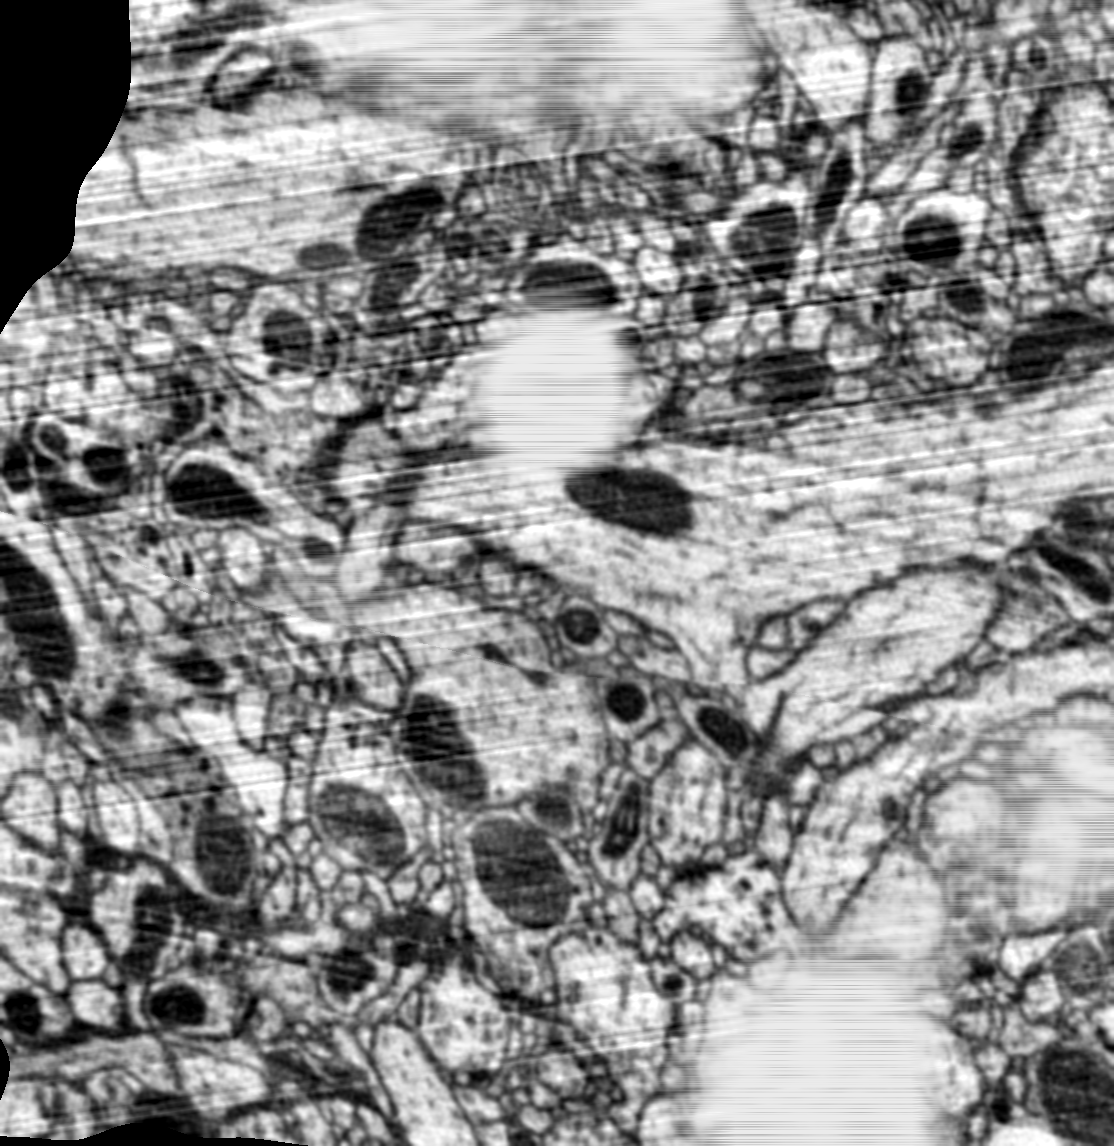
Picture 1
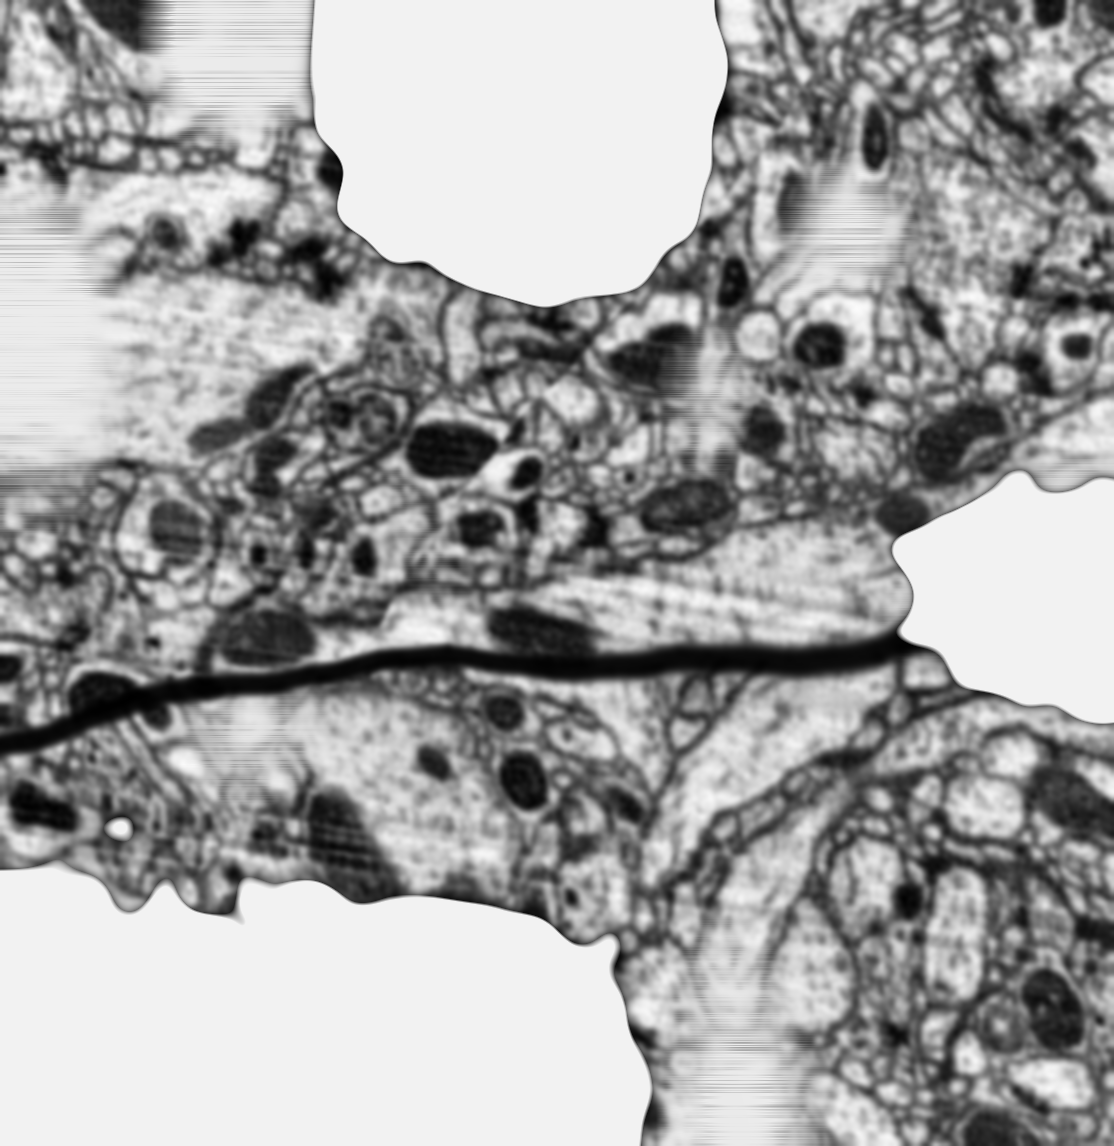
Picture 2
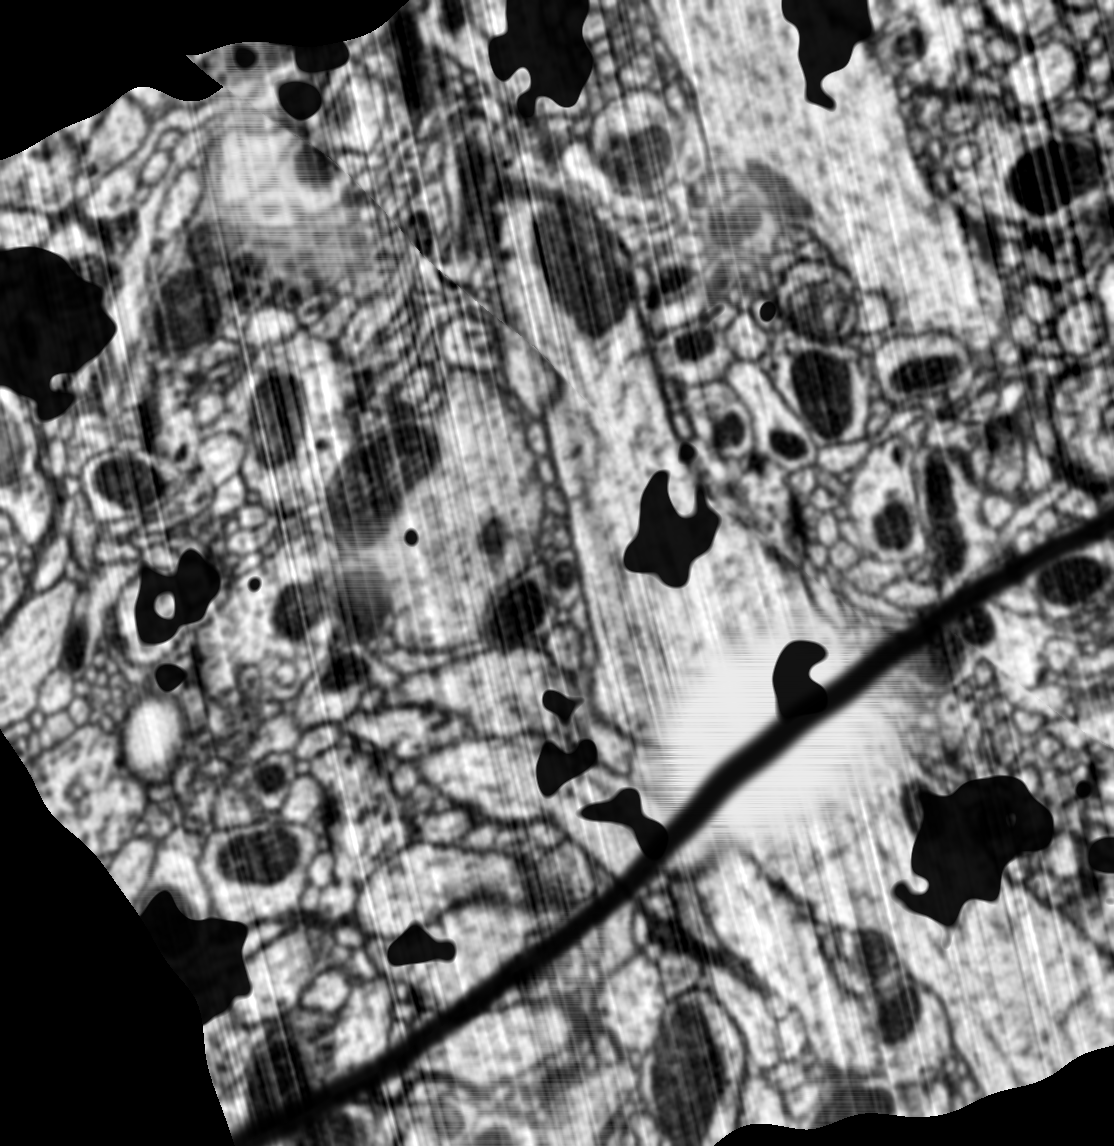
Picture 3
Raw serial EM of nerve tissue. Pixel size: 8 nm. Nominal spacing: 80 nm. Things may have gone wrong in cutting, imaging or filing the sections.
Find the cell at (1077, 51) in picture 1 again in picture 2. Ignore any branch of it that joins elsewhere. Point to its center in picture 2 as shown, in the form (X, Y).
(953, 109)

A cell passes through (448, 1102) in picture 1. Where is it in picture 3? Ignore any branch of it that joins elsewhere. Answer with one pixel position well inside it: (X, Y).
(5, 685)

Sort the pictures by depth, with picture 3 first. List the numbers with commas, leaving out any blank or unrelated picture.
3, 2, 1

